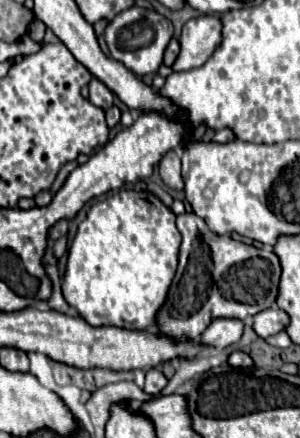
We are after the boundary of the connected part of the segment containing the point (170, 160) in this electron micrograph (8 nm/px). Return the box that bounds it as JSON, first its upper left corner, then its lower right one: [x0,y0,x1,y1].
[158,151,184,189]

